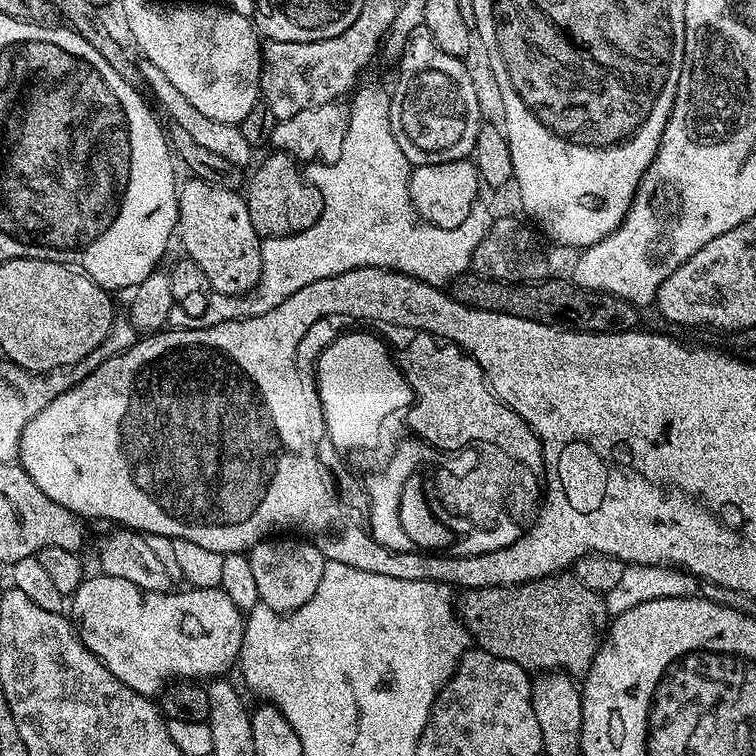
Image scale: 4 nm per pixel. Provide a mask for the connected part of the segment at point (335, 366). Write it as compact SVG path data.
M368 332L337 335L321 353L314 380L323 408L325 433L342 454L359 452L363 444L370 444L383 416L408 400L408 390L396 374L392 357L385 344Z

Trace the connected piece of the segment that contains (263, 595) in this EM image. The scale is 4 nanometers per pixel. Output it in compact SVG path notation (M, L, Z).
M265 538L246 553L254 582L258 586L259 603L270 606L275 612L296 612L318 590L322 570L326 563L323 554L303 538Z

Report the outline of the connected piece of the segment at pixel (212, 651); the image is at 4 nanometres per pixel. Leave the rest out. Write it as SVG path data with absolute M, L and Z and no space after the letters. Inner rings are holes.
M103 574L89 575L81 580L75 592L70 597L70 608L72 604L72 612L70 611L70 619L76 630L76 637L86 646L86 650L90 650L90 654L97 656L102 662L102 666L106 666L106 670L110 670L110 674L114 674L114 678L118 678L118 682L122 682L126 686L130 686L130 690L134 690L138 694L152 698L164 691L169 682L175 681L177 678L181 680L199 681L199 676L208 676L207 678L220 678L228 671L233 671L234 665L240 659L240 648L244 645L244 634L246 631L246 616L242 609L234 602L230 602L228 595L221 590L219 586L215 588L193 588L189 587L188 592L176 592L177 590L169 590L167 592L144 592L138 586L134 586L134 582L126 582L126 578L114 578Z

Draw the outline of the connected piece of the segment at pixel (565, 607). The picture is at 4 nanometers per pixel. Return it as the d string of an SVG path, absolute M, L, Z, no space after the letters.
M568 570L525 584L470 588L459 596L458 619L468 629L475 647L506 658L532 674L563 670L573 678L583 677L590 670L610 623L604 596L590 590Z

